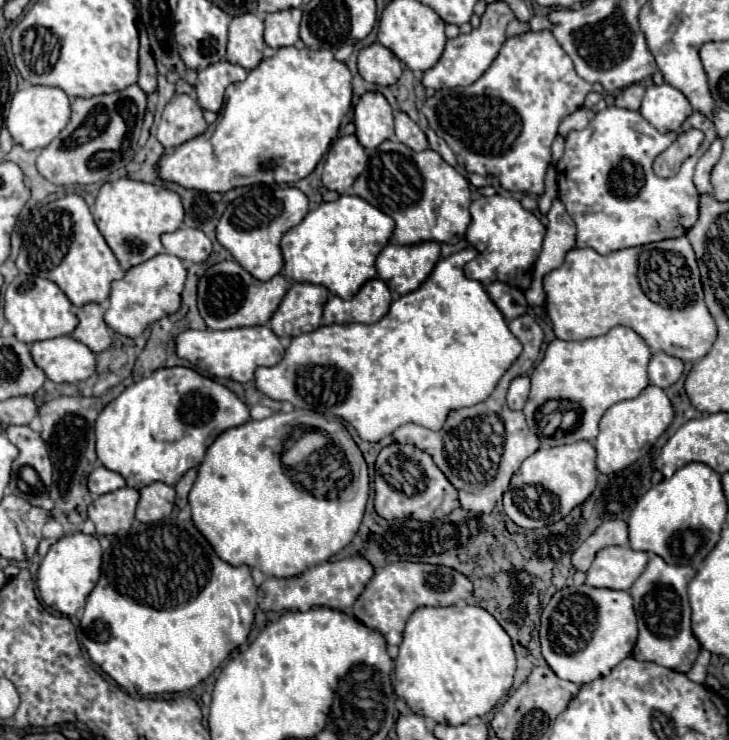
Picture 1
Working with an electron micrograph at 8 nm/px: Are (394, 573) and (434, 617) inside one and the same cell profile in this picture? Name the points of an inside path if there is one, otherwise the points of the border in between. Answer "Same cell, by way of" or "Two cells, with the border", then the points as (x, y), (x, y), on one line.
Two cells, with the border (401, 644), (402, 635), (407, 620), (411, 617), (411, 614), (413, 614), (413, 612), (417, 608), (447, 607), (467, 602)

